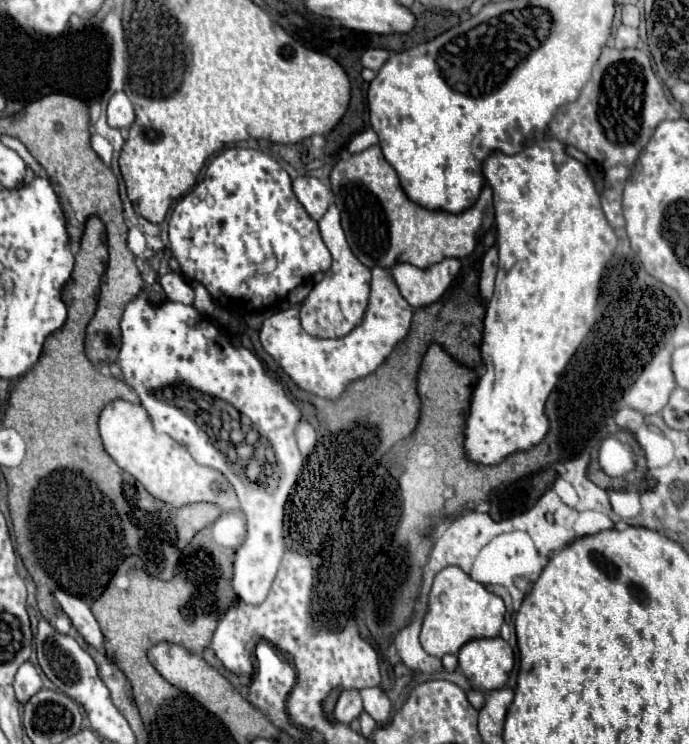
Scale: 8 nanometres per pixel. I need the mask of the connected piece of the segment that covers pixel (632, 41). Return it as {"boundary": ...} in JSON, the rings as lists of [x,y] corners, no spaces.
{"boundary":[[[620,25],[618,31],[616,31],[616,35],[614,35],[614,41],[616,41],[616,49],[636,47],[636,45],[638,45],[638,29]]]}

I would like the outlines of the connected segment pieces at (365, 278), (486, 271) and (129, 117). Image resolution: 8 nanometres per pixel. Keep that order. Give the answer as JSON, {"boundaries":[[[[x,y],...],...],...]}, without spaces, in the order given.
{"boundaries":[[[[330,205],[326,215],[318,221],[322,239],[332,253],[332,267],[324,273],[324,279],[312,287],[308,297],[300,307],[300,323],[306,333],[314,337],[346,337],[364,317],[364,309],[368,307],[370,293],[370,269],[358,261],[358,257],[350,251],[350,245],[340,227],[340,211],[336,205]]],[[[490,247],[482,259],[482,275],[480,275],[480,293],[484,301],[490,301],[494,291],[494,277],[496,277],[496,263],[498,263],[498,247]]],[[[124,91],[114,93],[108,102],[108,125],[110,127],[130,127],[134,123],[134,107],[130,103],[130,99],[124,95]]]]}

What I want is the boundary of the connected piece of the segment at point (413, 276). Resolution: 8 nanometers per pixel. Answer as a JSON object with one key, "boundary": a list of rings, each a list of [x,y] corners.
{"boundary":[[[446,261],[434,263],[426,269],[418,269],[410,263],[396,263],[390,273],[400,289],[400,295],[412,307],[424,307],[438,301],[452,281]]]}

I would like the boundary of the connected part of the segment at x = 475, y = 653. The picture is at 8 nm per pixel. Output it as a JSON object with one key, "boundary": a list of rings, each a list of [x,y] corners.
{"boundary":[[[502,637],[472,639],[458,653],[460,671],[480,691],[494,691],[506,685],[514,667],[514,651]]]}

